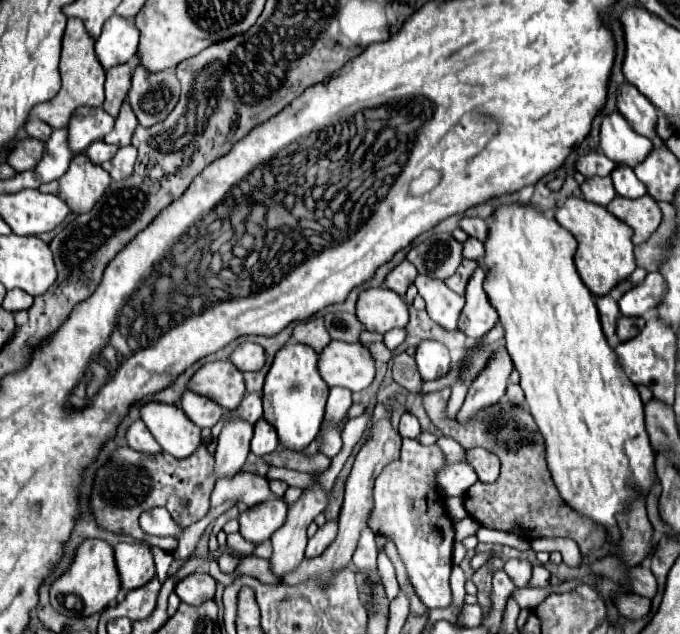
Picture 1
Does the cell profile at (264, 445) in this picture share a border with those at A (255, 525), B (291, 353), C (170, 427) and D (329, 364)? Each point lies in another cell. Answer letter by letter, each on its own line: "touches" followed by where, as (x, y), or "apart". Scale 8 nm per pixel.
A: apart
B: touches (274, 429)
C: apart
D: apart

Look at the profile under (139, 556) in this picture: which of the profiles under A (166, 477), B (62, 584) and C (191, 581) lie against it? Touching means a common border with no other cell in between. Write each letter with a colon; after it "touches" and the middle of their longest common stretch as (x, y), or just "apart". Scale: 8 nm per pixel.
A: touches (143, 543)
B: touches (116, 569)
C: apart

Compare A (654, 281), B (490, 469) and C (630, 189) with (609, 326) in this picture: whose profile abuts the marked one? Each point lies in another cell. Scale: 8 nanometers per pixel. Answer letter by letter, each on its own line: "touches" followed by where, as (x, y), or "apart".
A: touches (619, 308)
B: apart
C: apart

